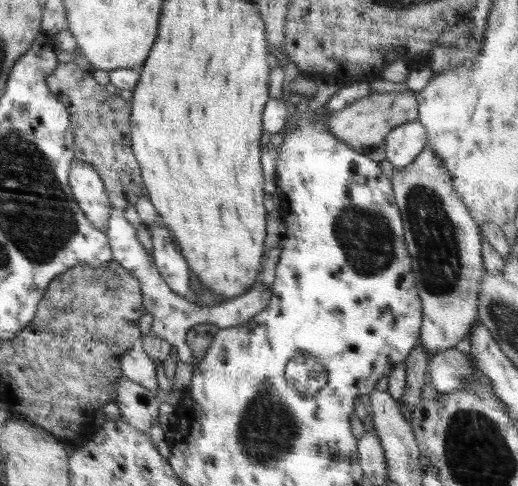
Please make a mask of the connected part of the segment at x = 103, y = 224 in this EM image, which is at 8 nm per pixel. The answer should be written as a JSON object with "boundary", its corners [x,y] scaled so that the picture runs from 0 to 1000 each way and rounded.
{"boundary":[[[141,329],[139,348],[131,354],[131,372],[170,455],[185,465],[185,471],[205,479],[216,416],[199,366],[180,344],[172,333]]]}

